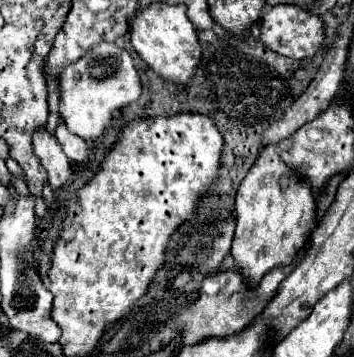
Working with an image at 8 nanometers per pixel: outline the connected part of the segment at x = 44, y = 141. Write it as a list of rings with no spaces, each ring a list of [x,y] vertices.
[[[42,128],[32,134],[32,148],[48,172],[50,188],[54,188],[54,190],[60,188],[70,178],[72,168],[70,168],[68,156],[62,152],[58,140],[46,128]]]

